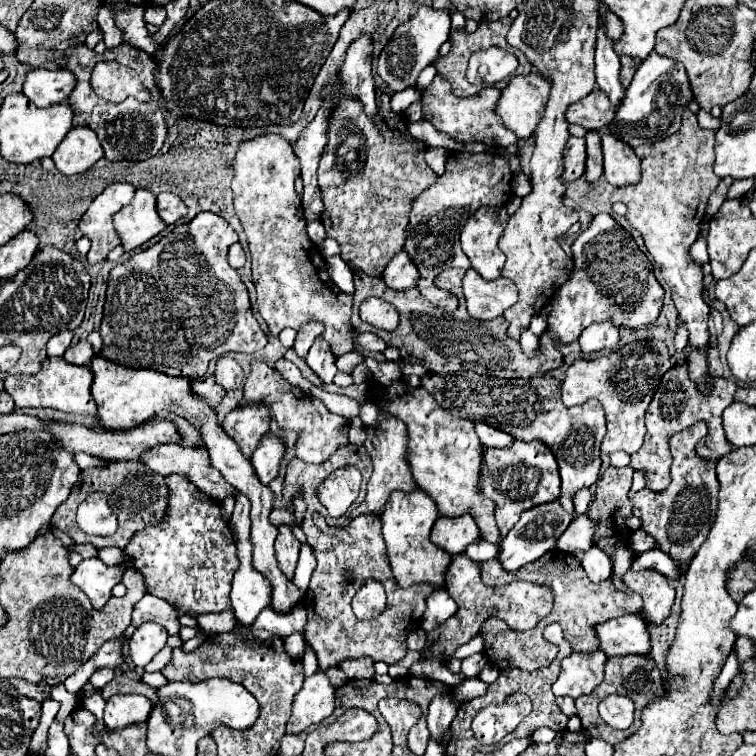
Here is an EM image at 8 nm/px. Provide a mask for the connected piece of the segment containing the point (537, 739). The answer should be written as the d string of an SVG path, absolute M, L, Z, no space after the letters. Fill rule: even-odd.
M541 727L533 732L531 740L535 743L549 743L556 735L556 732L547 727Z

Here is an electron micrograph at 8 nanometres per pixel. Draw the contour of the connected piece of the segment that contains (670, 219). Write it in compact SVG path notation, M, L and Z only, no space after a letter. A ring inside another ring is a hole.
M685 110L679 132L655 144L643 144L635 148L635 154L641 158L641 174L643 174L641 182L637 186L615 188L615 192L611 194L611 202L623 202L629 208L627 210L629 224L643 236L647 250L655 258L667 286L671 288L671 296L677 306L679 318L685 322L689 330L689 342L693 346L693 352L687 356L689 374L703 392L709 390L707 388L709 368L705 362L705 346L709 340L707 332L709 306L705 304L705 300L701 300L703 290L701 266L687 256L687 250L697 240L699 224L705 216L705 204L719 184L719 178L713 174L711 168L711 160L715 158L713 134L715 134L713 130L703 130L697 124L697 116L691 110Z

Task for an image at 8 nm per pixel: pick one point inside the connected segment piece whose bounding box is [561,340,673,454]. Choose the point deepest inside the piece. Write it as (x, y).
(624, 382)

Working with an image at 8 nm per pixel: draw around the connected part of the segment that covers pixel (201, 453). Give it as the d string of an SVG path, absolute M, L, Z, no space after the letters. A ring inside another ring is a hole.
M159 444L159 448L149 448L137 458L145 468L167 476L171 472L187 474L189 480L213 500L223 500L235 494L233 486L223 480L217 468L211 466L205 448L183 448L179 444Z

